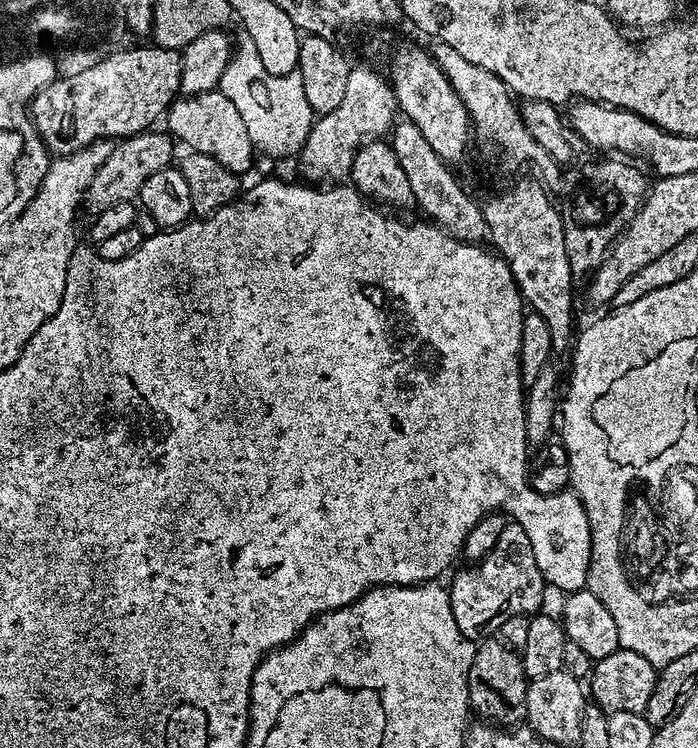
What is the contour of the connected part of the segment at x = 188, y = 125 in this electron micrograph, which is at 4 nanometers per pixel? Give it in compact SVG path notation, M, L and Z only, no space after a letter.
M215 90L177 98L172 101L172 106L166 113L167 120L167 131L181 145L189 144L187 147L191 151L210 154L210 158L222 162L222 166L237 174L251 170L252 156L254 157L252 139L246 132L246 122L242 122L238 109L234 107L234 102L230 102L230 98L226 98L226 94Z

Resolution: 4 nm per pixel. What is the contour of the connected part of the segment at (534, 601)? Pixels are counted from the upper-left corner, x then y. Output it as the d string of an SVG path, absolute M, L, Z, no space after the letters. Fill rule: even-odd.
M515 522L505 523L502 538L498 538L494 550L471 566L464 566L447 585L450 610L454 610L454 622L466 639L483 641L499 633L500 627L512 615L531 617L539 613L544 604L546 583L534 558L529 535Z

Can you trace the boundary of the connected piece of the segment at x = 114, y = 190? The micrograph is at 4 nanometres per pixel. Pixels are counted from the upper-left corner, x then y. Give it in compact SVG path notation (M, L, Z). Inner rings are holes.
M149 130L140 132L137 136L129 136L121 139L113 147L110 158L102 162L98 174L94 174L94 178L88 181L83 207L89 208L89 213L101 212L123 200L135 201L142 190L142 182L146 182L152 174L158 174L158 170L169 167L173 163L172 155L177 148L173 137L167 131L156 131Z

